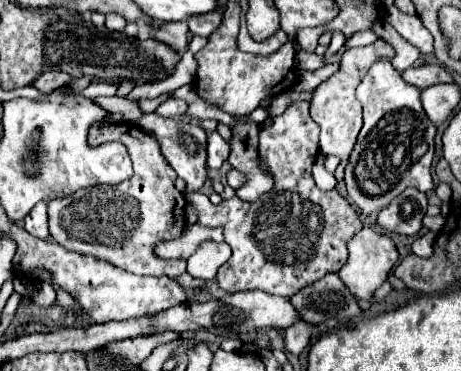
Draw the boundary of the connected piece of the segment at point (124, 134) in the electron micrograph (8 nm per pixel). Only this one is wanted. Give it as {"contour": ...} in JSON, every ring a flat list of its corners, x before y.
{"contour":[[97,121,89,129,89,143,101,145,105,141,121,141,127,145,133,161,133,177,117,185,99,185,81,189,65,199,49,203,49,233,53,241,69,251,93,255,95,259,109,261,119,269,135,275,167,275,179,277,187,263,169,261,155,255,155,245,171,241,185,229,185,201,175,189,177,173,161,153,157,139,135,123,105,123]]}

